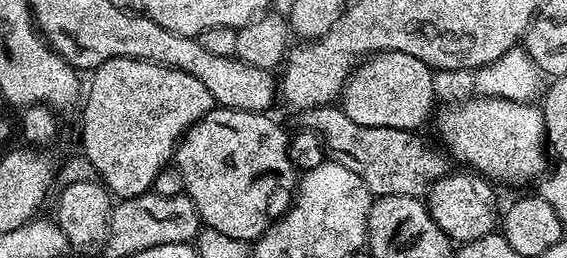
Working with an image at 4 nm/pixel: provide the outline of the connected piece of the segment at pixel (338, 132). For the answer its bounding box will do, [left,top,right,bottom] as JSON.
[298,104,449,198]

